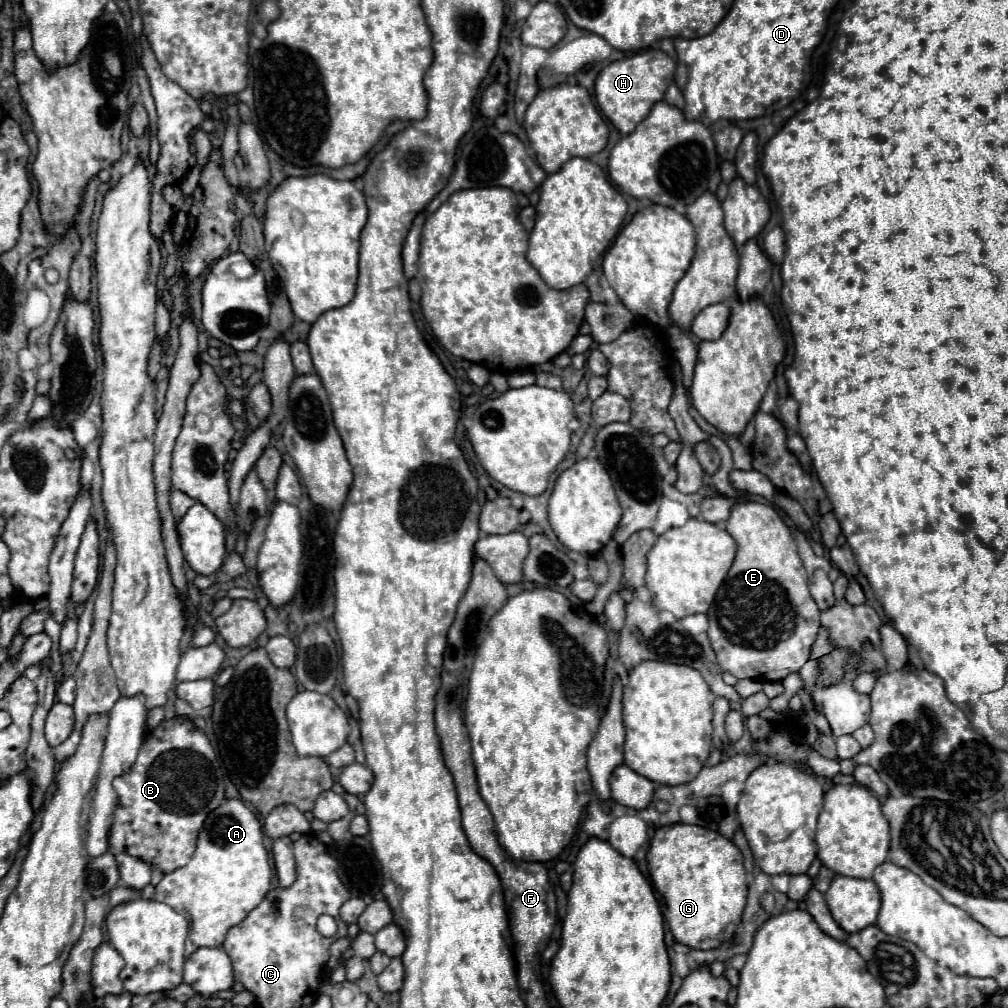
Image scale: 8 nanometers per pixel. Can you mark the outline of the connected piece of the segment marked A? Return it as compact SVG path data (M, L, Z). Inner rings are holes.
M226 799L204 821L188 865L170 871L156 885L156 901L168 903L190 921L186 959L200 947L220 947L228 929L240 925L270 889L272 869L262 843L262 825L240 801Z

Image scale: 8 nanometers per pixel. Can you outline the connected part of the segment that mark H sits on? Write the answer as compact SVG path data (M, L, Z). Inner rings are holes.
M646 49L606 65L596 79L596 101L600 111L610 119L610 123L622 133L630 135L636 125L648 115L654 103L662 101L668 85L672 83L676 63L660 49Z

